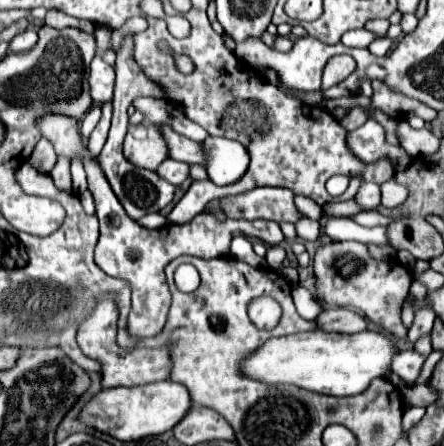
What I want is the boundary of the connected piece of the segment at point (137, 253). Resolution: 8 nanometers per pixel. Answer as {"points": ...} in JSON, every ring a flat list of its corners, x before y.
{"points":[[45,116,39,122,41,134,53,142,55,152,59,156,69,156,73,158,75,154,83,154,83,164,87,170,87,184,89,184,89,192,95,198,95,208,97,208,97,218,99,218,99,226,101,226,101,234,99,234,99,242,95,248,95,264,109,276,115,278,123,278,131,284,133,288,133,308,129,314,129,332,135,336,155,336,167,320,167,310,171,304,171,294,165,282,165,266,181,256,181,254,189,254,189,256,197,256,197,258,217,258,223,254,229,254,229,242,233,232,243,232,245,236,251,238,259,238,271,246,281,244,285,240,281,228,277,222,271,220,231,220,231,218,213,218,211,214,199,214,195,216,191,222,187,224,167,224,169,228,161,228,161,230,147,230,143,226,139,226,135,220,131,220,121,202,117,202,117,196,113,194,107,178,103,176,99,164,89,158,87,148,81,142,81,136,77,132,77,122,67,118,67,116]]}

